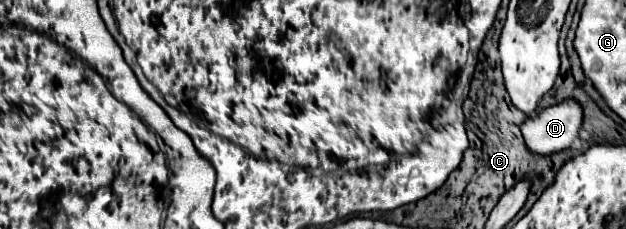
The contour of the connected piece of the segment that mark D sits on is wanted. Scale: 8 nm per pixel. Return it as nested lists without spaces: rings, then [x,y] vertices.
[[[564,100],[544,108],[536,118],[528,118],[520,128],[532,152],[554,154],[572,146],[584,122],[584,110],[578,100]]]

